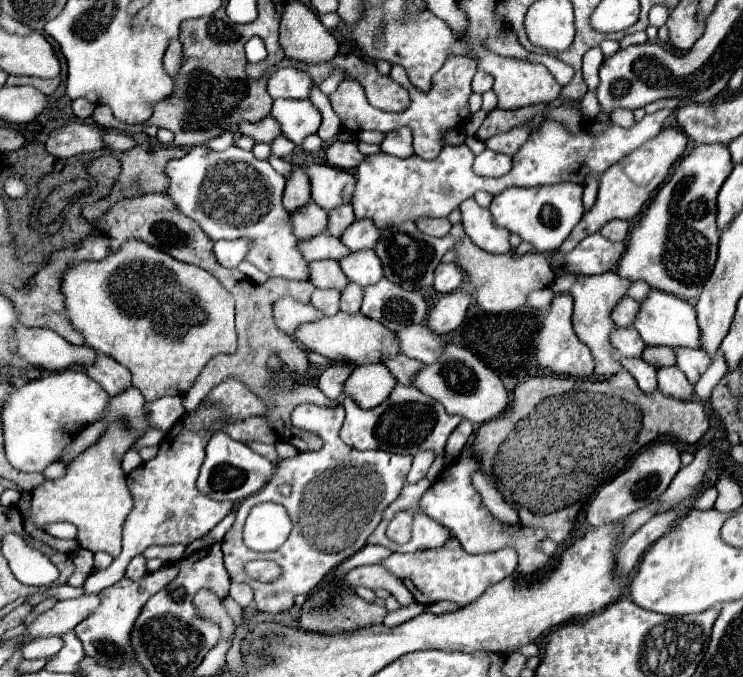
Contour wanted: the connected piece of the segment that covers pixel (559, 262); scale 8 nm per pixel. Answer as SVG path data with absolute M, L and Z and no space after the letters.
M597 232L581 240L581 244L573 248L573 252L553 252L551 264L557 268L559 274L603 274L613 270L613 266L621 260L623 250L623 242L611 242Z

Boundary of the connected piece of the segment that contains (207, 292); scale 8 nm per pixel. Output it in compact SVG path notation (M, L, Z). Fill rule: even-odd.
M139 240L125 242L119 252L101 262L81 262L67 270L63 274L61 292L65 294L69 320L85 336L85 344L127 366L133 374L133 386L141 390L147 402L169 394L171 388L173 396L183 396L213 356L221 352L233 354L237 350L233 322L235 298L231 292L227 292L211 272L179 262Z

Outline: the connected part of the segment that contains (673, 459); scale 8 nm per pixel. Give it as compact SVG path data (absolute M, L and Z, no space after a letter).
M657 442L647 446L631 464L631 468L627 468L623 474L619 474L613 482L607 482L599 488L599 492L595 494L595 498L589 502L587 512L585 512L585 520L591 526L603 526L603 524L611 524L617 522L625 516L629 516L631 512L655 502L671 484L673 476L679 472L681 468L681 460L679 460L679 450L671 444L671 442Z

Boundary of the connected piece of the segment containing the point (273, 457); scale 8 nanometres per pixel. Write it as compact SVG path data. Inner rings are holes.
M251 442L251 444L249 444L249 448L251 448L251 450L255 450L257 454L261 454L261 456L269 458L271 462L279 462L277 450L275 450L275 446L273 446L273 444L261 444L261 442Z

